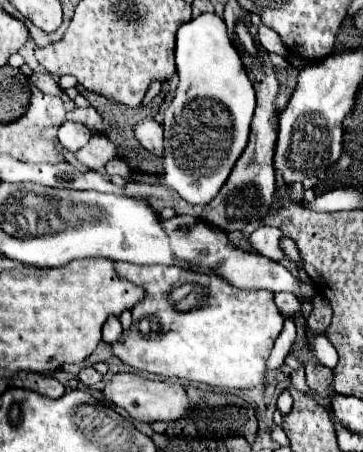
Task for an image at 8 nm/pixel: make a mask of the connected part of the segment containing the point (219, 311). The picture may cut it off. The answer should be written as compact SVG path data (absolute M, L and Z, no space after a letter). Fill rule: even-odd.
M116 263L114 265L118 277L128 279L144 289L144 299L132 307L132 325L122 333L122 337L110 343L112 353L126 365L164 375L164 377L178 377L186 381L198 381L212 387L230 387L230 389L250 389L256 385L264 385L266 375L266 359L274 347L276 337L282 331L284 317L274 303L274 293L270 291L240 291L226 283L216 275L198 275L194 271L186 271L182 267L166 267L166 265L130 265L130 263ZM184 283L200 285L202 291L202 305L190 311L174 309L170 303L170 289L180 287Z

